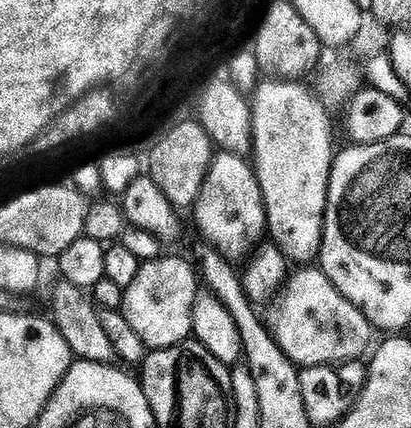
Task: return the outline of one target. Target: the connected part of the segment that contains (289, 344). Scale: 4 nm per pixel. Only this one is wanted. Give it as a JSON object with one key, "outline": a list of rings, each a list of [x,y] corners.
{"outline":[[[301,266],[286,279],[275,302],[277,305],[267,312],[267,324],[271,329],[277,345],[285,351],[287,358],[301,368],[319,368],[336,366],[346,362],[357,362],[374,347],[375,329],[357,307],[349,301],[336,286],[330,282],[325,273],[317,266]]]}

